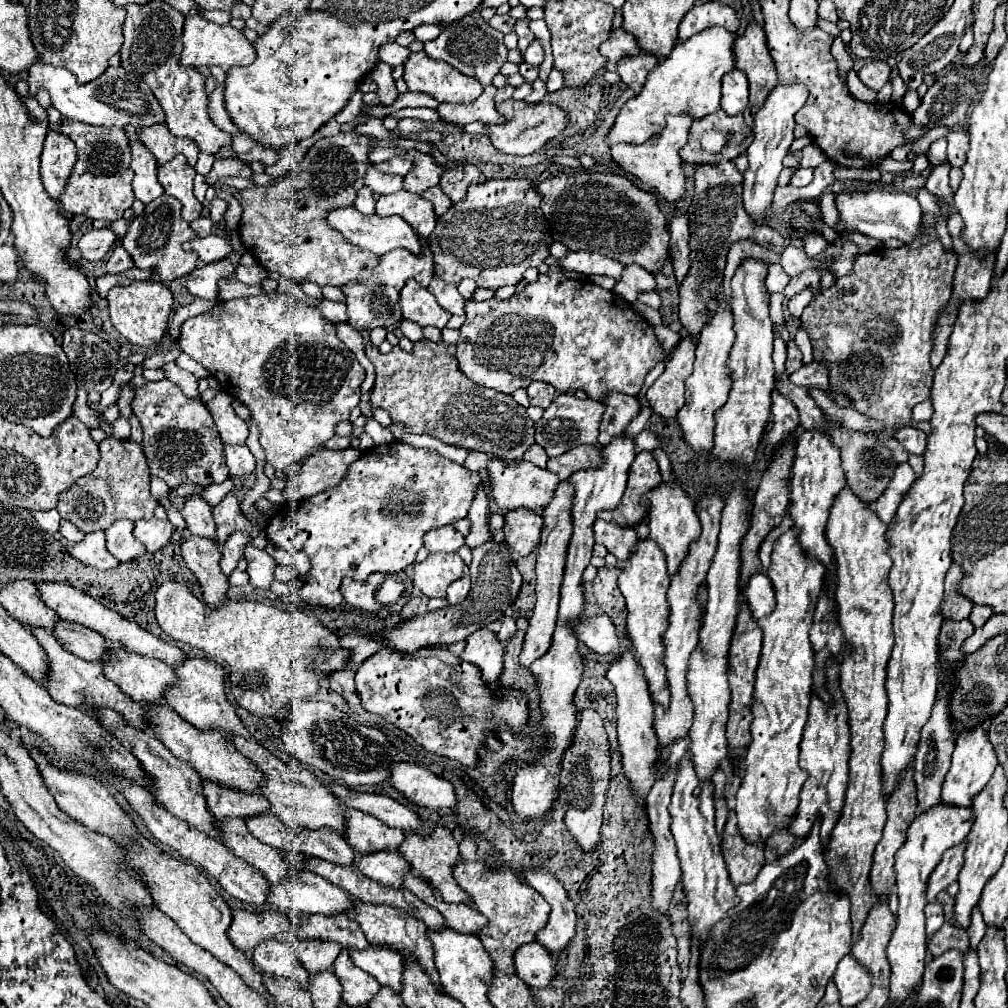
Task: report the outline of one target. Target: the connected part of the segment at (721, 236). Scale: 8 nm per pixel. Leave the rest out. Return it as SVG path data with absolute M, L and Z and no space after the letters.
M719 161L715 165L699 163L695 167L693 179L695 195L689 207L691 273L679 289L679 319L689 333L695 333L695 337L699 337L699 329L705 325L709 317L707 303L711 301L711 293L721 283L721 271L725 267L731 243L739 239L753 239L755 233L759 233L759 227L755 227L755 223L743 207L743 173L737 171L733 161Z

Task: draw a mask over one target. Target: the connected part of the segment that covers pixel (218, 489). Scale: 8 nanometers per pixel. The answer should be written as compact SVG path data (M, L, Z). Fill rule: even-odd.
M229 475L223 483L219 483L219 485L211 485L211 487L205 489L205 493L199 493L199 495L203 495L203 499L209 501L209 505L213 507L213 505L219 503L231 489L233 489L233 477Z

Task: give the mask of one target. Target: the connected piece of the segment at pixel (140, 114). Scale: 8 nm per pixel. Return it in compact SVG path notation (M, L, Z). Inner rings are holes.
M37 63L29 69L27 83L33 93L43 85L51 95L53 107L61 115L87 125L103 125L103 127L115 125L119 129L123 129L125 125L133 125L135 129L141 129L141 127L151 127L165 121L165 113L159 101L155 99L155 95L151 93L151 89L147 87L147 83L143 83L141 79L135 79L133 75L111 75L111 69L107 69L95 81L87 85L79 85L75 81L75 75L69 69Z

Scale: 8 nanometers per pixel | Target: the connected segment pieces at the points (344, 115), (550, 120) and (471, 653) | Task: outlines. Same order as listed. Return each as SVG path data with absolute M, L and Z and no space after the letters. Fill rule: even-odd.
M357 91L357 93L351 97L351 101L347 103L347 107L335 117L335 121L337 121L339 125L355 121L355 119L361 115L361 105L363 105L363 93Z
M507 99L507 101L497 103L495 107L505 117L505 123L501 123L501 125L485 125L485 127L487 127L487 135L489 135L491 143L501 153L531 155L537 149L541 149L545 145L545 141L553 139L555 133L561 133L565 129L565 123L567 123L567 115L555 105L541 105L541 103L527 105L523 101Z
M479 629L467 637L467 647L459 657L477 665L481 669L481 679L487 685L493 685L503 671L503 645L489 629Z

